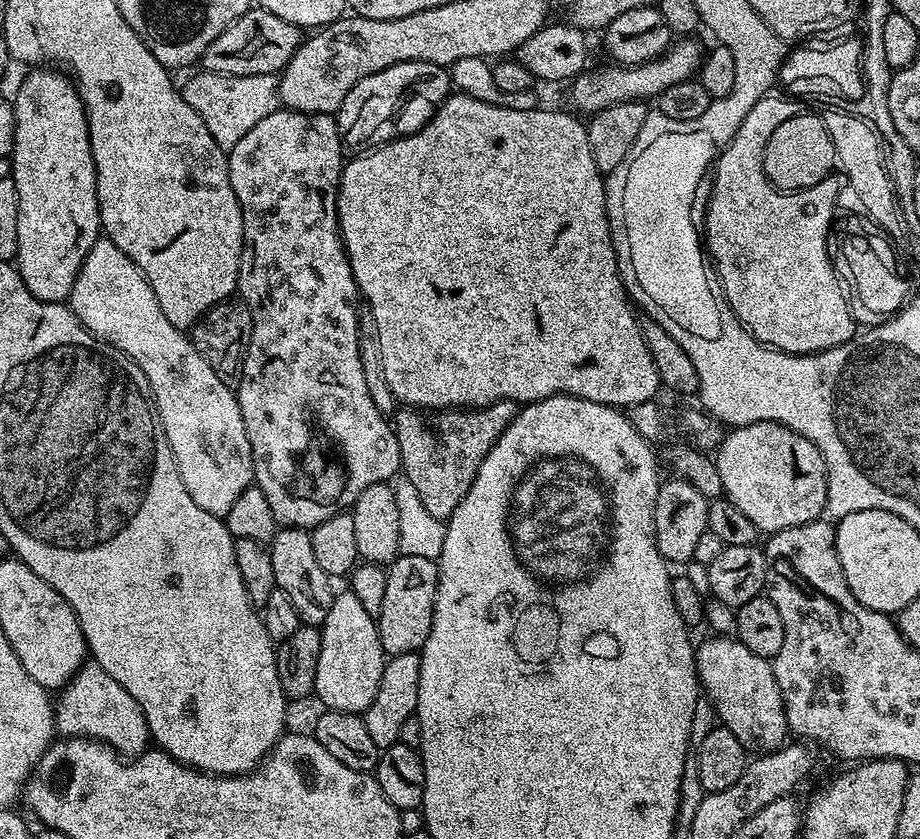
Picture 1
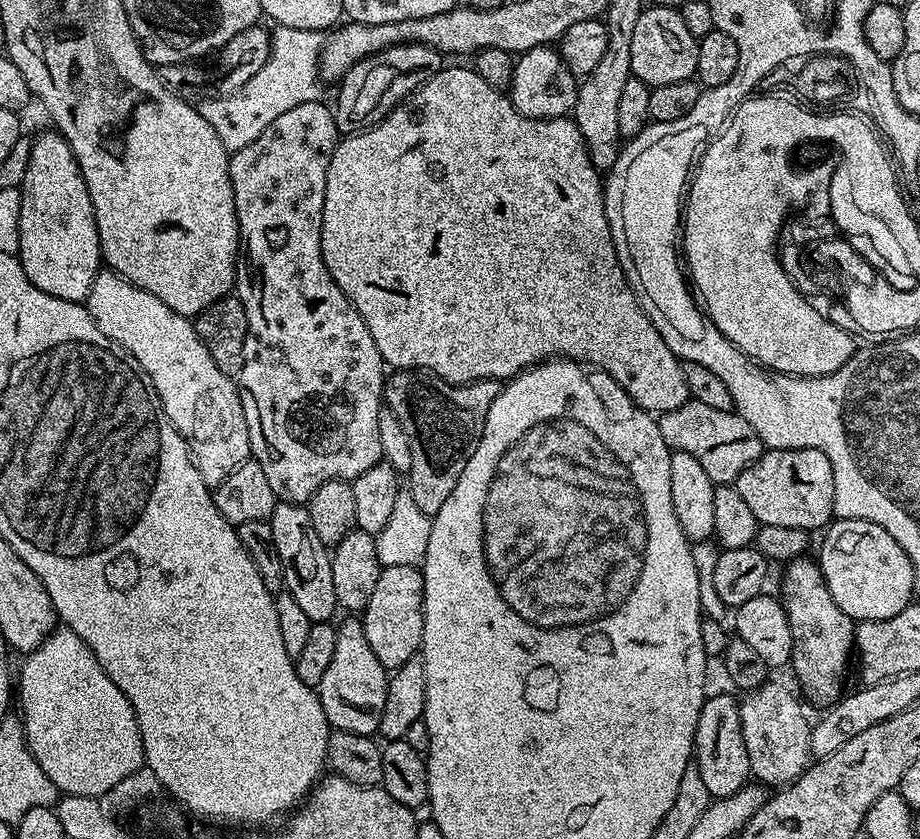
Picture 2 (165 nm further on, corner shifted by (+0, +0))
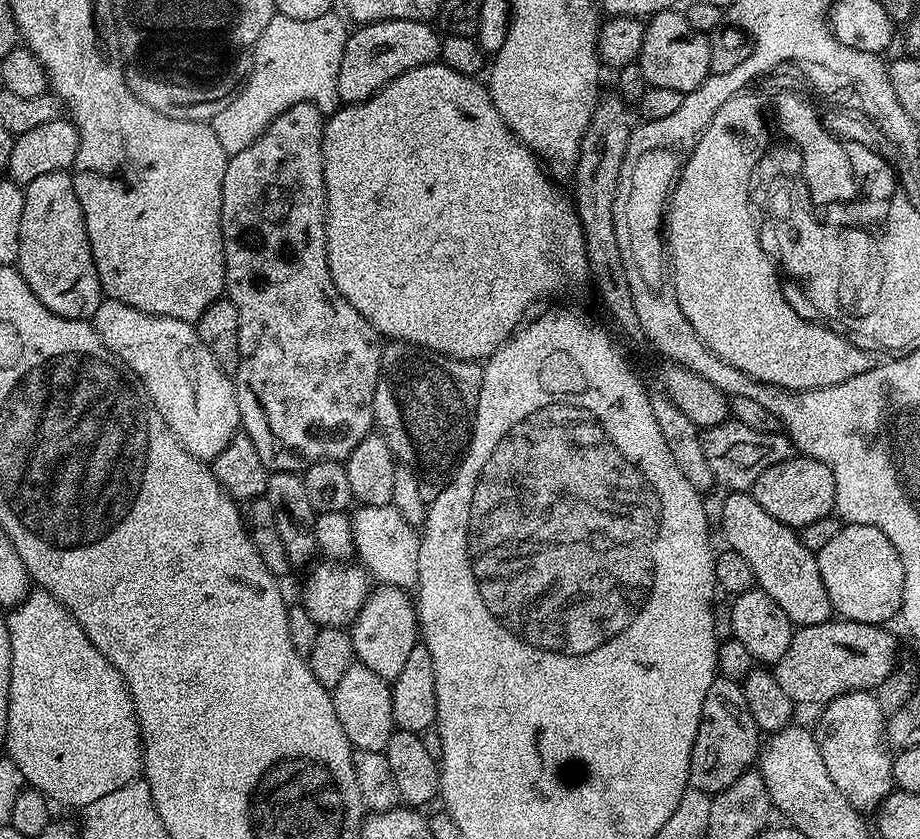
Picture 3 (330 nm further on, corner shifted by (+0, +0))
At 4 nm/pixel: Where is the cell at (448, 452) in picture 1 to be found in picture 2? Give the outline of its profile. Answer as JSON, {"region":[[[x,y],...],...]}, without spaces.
{"region":[[[396,370],[384,381],[382,397],[406,430],[410,442],[411,465],[406,473],[406,488],[422,514],[434,517],[450,498],[466,462],[474,454],[486,426],[486,414],[494,398],[498,398],[501,381],[475,380],[469,384],[451,384],[432,372]]]}

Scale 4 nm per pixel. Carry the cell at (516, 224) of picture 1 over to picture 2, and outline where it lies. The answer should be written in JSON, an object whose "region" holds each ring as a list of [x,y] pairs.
{"region":[[[445,66],[441,68],[440,72],[434,74],[421,88],[414,89],[403,102],[396,105],[396,109],[385,120],[381,120],[376,127],[369,128],[366,132],[345,135],[337,143],[334,154],[330,158],[330,166],[326,170],[326,190],[324,191],[324,209],[322,210],[322,226],[320,227],[320,245],[322,246],[322,258],[324,259],[326,270],[332,275],[334,282],[342,290],[342,294],[346,294],[348,301],[356,307],[358,314],[362,314],[362,318],[370,330],[370,335],[374,338],[374,346],[378,346],[378,354],[382,354],[384,363],[389,369],[432,372],[438,378],[442,378],[451,384],[469,384],[475,380],[507,382],[518,375],[519,372],[525,372],[533,364],[542,364],[544,361],[553,358],[567,358],[583,362],[593,369],[604,372],[610,378],[614,378],[614,382],[618,382],[618,386],[622,386],[622,390],[626,390],[626,394],[630,394],[632,401],[638,407],[643,408],[645,412],[663,414],[670,410],[678,410],[678,406],[682,406],[690,399],[686,384],[686,374],[680,357],[672,353],[670,346],[666,346],[662,334],[658,334],[658,330],[652,325],[650,318],[644,313],[640,303],[636,301],[634,290],[618,262],[618,254],[612,241],[612,231],[606,218],[602,176],[592,164],[588,147],[582,138],[582,130],[578,130],[575,119],[568,116],[552,116],[549,120],[539,120],[522,114],[514,107],[511,99],[501,89],[489,86],[476,72],[475,67],[451,68],[451,66]]]}

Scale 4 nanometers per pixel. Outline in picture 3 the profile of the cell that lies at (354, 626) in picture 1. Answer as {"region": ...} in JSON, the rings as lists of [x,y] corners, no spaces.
{"region":[[[354,662],[350,670],[346,670],[342,682],[331,689],[331,694],[334,714],[338,714],[338,722],[342,722],[342,730],[346,730],[346,738],[352,743],[353,749],[384,752],[394,731],[389,681],[378,678],[374,670],[366,670],[366,666]]]}

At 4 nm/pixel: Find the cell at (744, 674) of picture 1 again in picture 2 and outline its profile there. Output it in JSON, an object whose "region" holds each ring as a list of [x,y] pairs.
{"region":[[[765,682],[755,691],[749,691],[740,700],[742,742],[750,754],[752,776],[765,786],[787,786],[799,779],[813,763],[810,746],[812,724],[804,717],[799,702],[780,684]]]}

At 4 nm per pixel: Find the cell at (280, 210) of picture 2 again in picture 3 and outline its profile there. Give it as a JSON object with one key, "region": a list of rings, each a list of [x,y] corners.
{"region":[[[295,104],[290,106],[256,139],[246,150],[230,157],[226,166],[226,174],[222,182],[222,234],[224,235],[224,279],[226,281],[226,296],[238,306],[238,346],[240,361],[234,374],[236,397],[242,431],[254,442],[262,462],[272,472],[295,472],[314,460],[345,461],[354,446],[362,442],[374,428],[372,419],[372,403],[374,390],[380,373],[380,354],[382,337],[375,328],[342,298],[338,286],[334,286],[334,278],[328,265],[326,250],[326,201],[324,199],[324,159],[322,158],[322,138],[324,137],[325,117],[312,104]]]}

